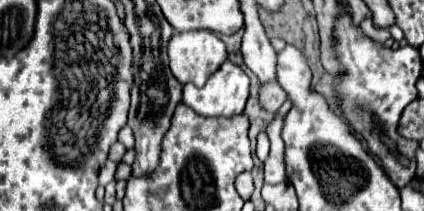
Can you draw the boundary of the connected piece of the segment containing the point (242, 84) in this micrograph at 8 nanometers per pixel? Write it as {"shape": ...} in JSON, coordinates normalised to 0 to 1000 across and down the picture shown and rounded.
{"shape":[[[531,294],[479,417],[432,408],[432,493],[474,550],[559,550],[587,455],[587,370],[550,294]]]}

